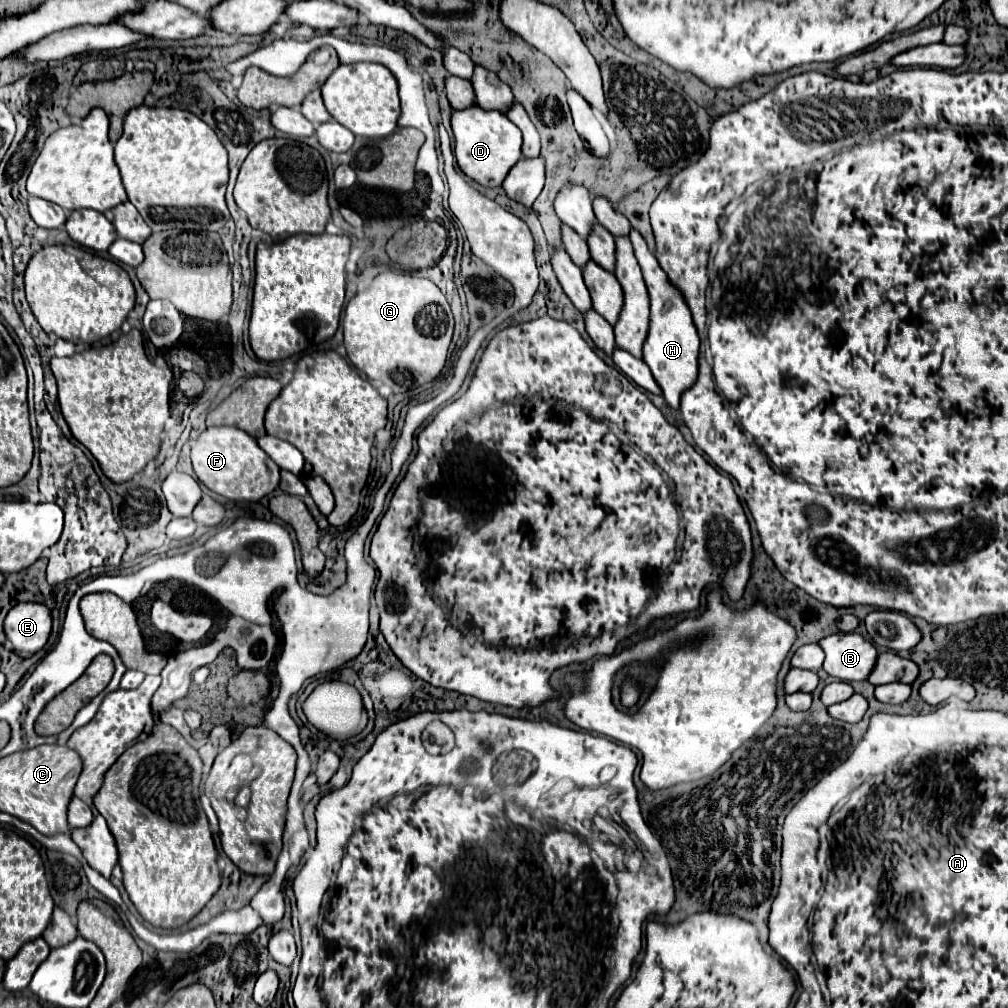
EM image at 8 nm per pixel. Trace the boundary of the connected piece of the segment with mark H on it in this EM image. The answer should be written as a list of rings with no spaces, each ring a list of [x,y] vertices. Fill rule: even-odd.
[[[631,230],[629,240],[635,248],[635,258],[643,270],[643,278],[645,278],[649,298],[651,298],[651,324],[649,324],[649,336],[647,336],[645,348],[643,348],[643,360],[649,364],[657,384],[663,390],[667,404],[673,410],[677,410],[681,394],[687,388],[691,388],[691,384],[695,384],[695,380],[697,380],[697,368],[699,368],[699,364],[697,364],[697,358],[699,358],[697,328],[693,324],[691,310],[687,306],[683,294],[679,292],[677,286],[673,286],[669,282],[669,278],[661,270],[657,258],[649,252],[643,236],[637,234],[635,230]]]

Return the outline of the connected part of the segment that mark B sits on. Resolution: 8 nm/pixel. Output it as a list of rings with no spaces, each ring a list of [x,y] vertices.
[[[857,632],[833,634],[819,642],[825,650],[823,668],[843,682],[867,680],[877,662],[877,648]]]

